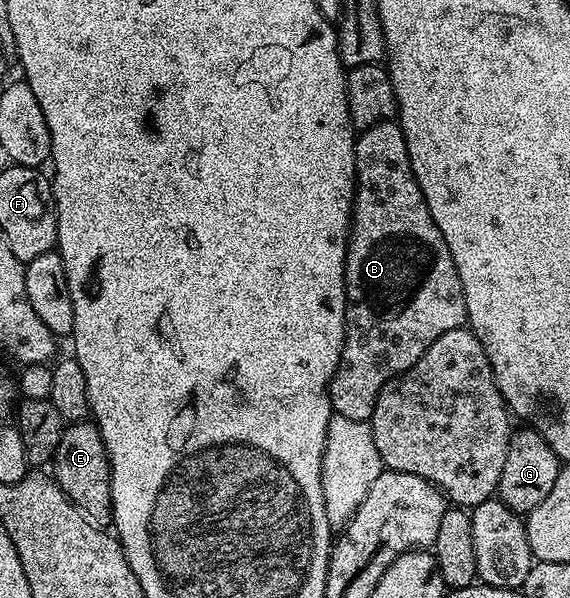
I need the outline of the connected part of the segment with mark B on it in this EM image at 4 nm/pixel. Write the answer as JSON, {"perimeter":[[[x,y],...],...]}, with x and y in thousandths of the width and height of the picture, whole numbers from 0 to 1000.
{"perimeter":[[[698,202],[663,204],[660,211],[649,211],[646,217],[635,219],[623,232],[623,339],[616,349],[616,388],[609,400],[609,433],[605,435],[602,467],[609,485],[609,547],[602,557],[602,587],[595,597],[595,612],[588,617],[588,627],[581,632],[577,647],[581,682],[588,692],[605,696],[605,702],[644,706],[651,697],[668,649],[675,649],[682,634],[725,615],[725,609],[732,609],[732,602],[739,602],[739,595],[749,587],[753,575],[760,575],[760,569],[767,569],[767,562],[781,562],[781,555],[804,552],[819,538],[816,488],[809,482],[809,462],[795,441],[788,408],[781,408],[781,395],[774,395],[767,375],[760,375],[760,361],[753,355],[749,336],[742,333],[739,314],[725,294],[714,236]]]}

